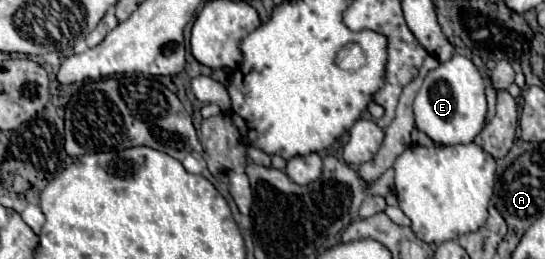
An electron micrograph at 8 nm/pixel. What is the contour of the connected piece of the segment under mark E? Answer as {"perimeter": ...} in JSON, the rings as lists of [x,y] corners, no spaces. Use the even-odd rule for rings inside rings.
{"perimeter":[[[454,53],[452,59],[448,59],[448,63],[440,63],[440,67],[428,71],[414,99],[416,127],[442,145],[474,141],[474,137],[484,127],[486,109],[488,107],[484,95],[484,79],[472,61],[458,53]]]}

